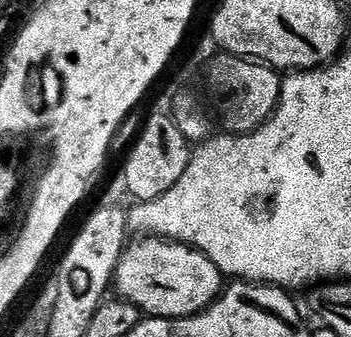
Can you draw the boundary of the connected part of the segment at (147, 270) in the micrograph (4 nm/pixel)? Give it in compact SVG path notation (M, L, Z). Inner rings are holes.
M161 236L134 239L127 243L114 268L112 288L121 299L135 304L147 317L159 320L195 316L218 299L224 287L222 271L200 250L177 240L163 240Z

